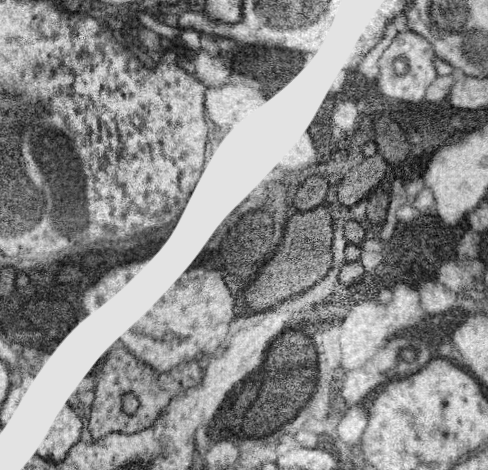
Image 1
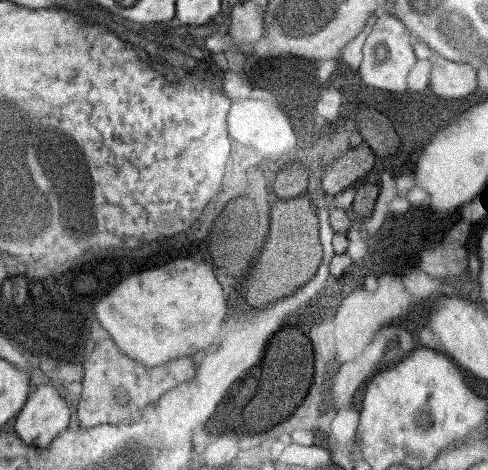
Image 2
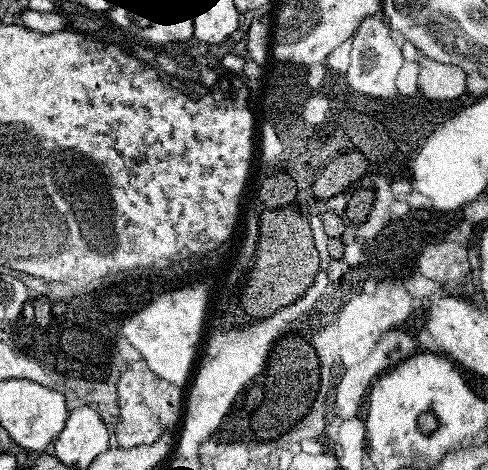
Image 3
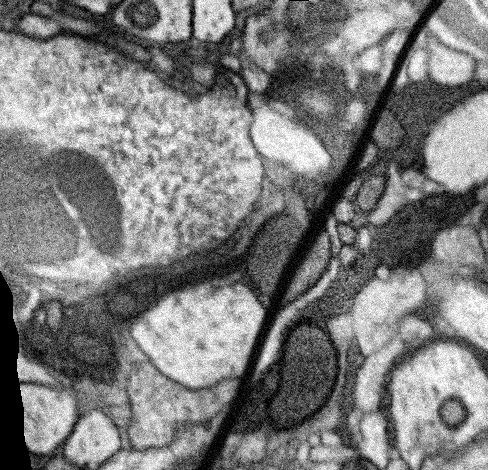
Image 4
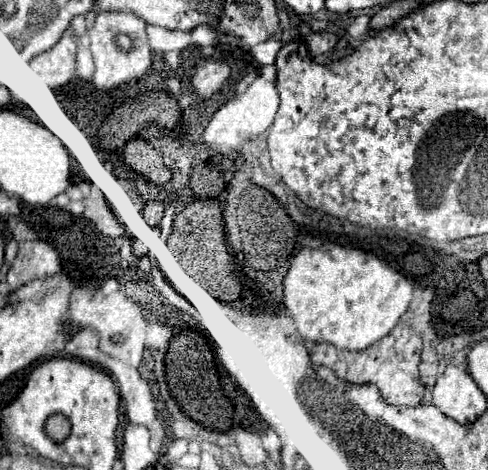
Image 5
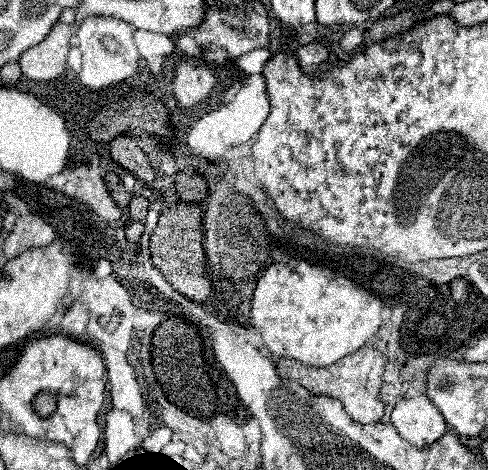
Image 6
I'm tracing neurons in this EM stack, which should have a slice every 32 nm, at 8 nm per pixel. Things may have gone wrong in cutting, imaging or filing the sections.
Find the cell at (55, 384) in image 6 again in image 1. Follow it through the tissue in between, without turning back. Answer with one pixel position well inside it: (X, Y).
(424, 422)

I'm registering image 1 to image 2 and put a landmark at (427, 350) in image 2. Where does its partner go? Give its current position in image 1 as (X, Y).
(443, 362)

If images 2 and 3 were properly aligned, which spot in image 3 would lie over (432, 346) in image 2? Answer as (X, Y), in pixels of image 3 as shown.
(434, 349)

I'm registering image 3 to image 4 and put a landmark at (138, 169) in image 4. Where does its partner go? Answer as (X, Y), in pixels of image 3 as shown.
(133, 167)

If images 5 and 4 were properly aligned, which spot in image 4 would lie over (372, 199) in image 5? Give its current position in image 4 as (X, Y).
(160, 233)

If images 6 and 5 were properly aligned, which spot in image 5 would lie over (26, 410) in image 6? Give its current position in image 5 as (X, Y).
(40, 434)

